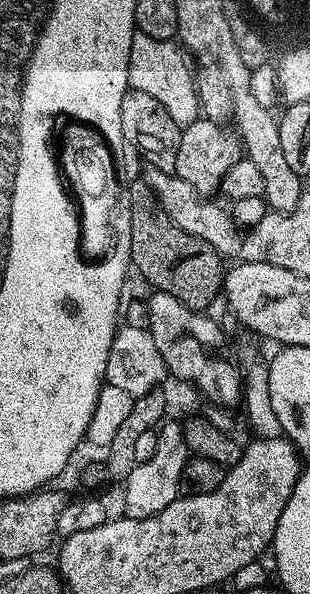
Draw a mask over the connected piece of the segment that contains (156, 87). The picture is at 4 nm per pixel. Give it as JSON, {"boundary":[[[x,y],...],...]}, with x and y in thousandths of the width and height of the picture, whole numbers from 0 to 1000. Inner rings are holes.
{"boundary":[[[439,56],[429,62],[429,76],[416,82],[410,118],[413,148],[481,157],[481,163],[519,170],[519,177],[532,177],[532,190],[545,190],[545,197],[558,197],[558,204],[571,204],[584,217],[648,194],[642,165],[629,155],[629,128],[619,114],[603,114],[600,98],[606,99],[606,94],[574,71]]]}

